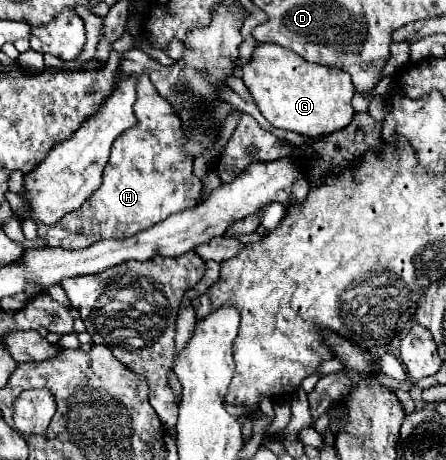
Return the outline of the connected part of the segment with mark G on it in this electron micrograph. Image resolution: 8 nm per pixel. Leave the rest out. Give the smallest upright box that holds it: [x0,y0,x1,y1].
[240,44,354,136]

